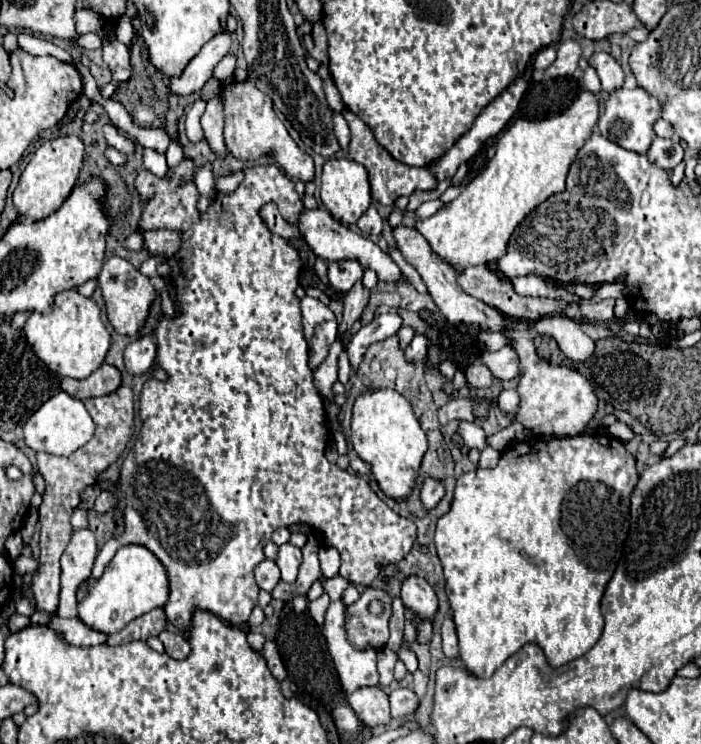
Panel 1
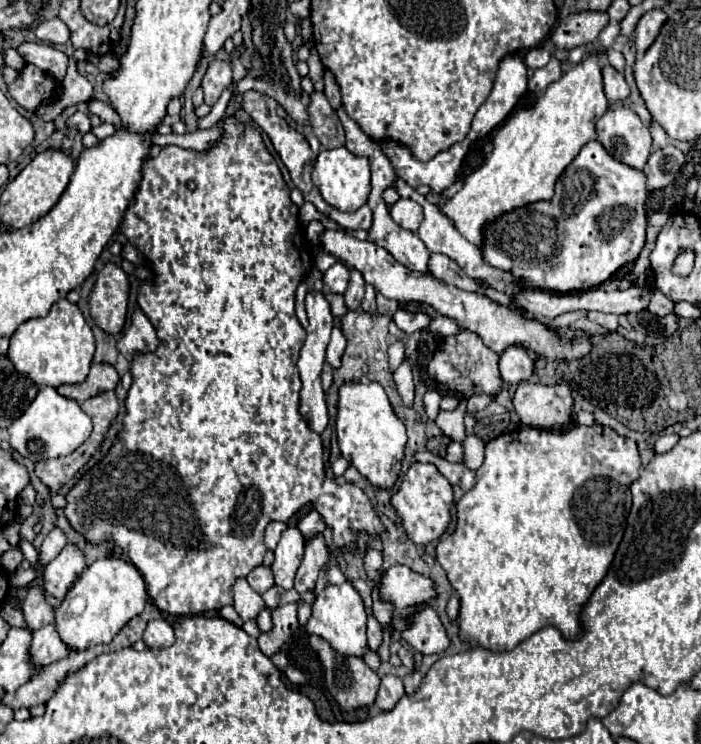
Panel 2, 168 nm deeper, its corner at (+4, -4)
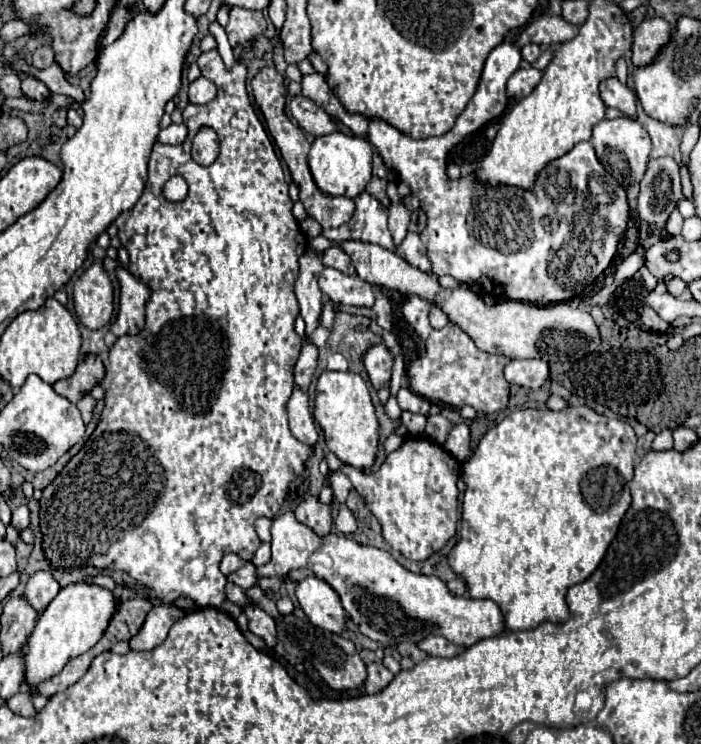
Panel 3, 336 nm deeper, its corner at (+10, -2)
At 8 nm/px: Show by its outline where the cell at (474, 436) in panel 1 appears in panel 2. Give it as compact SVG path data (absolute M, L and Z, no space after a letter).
M462 396L459 406L452 412L444 412L440 410L436 416L436 426L450 438L454 438L456 442L462 442L466 438L464 432L464 415L466 413L467 398Z

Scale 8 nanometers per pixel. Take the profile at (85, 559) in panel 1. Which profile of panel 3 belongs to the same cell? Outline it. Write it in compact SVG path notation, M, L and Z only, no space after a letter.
M36 572L30 580L28 580L28 586L26 586L26 592L24 592L24 598L38 610L42 612L50 602L52 598L58 594L60 590L60 584L56 582L56 578L50 574L50 572Z

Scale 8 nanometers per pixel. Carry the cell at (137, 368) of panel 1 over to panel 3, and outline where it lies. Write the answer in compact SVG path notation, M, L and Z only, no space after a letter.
M118 266L118 280L120 280L120 310L118 318L112 324L110 332L114 336L134 336L144 328L144 304L148 300L150 290L136 280L128 270Z

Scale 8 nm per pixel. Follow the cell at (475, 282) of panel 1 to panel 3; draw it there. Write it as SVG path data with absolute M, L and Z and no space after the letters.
M408 232L406 238L404 238L404 242L398 246L398 252L400 252L400 256L404 254L404 258L406 258L412 266L416 266L416 268L420 268L420 270L424 270L424 272L432 272L432 262L428 260L426 246L420 242L418 234Z

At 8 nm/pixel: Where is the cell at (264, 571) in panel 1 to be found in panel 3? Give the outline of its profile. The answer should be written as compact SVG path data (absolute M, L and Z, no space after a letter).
M246 562L240 570L236 570L234 574L230 574L228 580L234 582L234 584L238 584L238 586L242 586L244 590L248 590L248 588L252 588L252 586L258 582L256 566L254 566L252 562Z

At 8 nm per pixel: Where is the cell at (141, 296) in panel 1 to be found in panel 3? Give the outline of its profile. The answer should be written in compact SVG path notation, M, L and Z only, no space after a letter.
M94 262L74 284L74 310L86 328L106 326L114 312L114 288L102 266Z

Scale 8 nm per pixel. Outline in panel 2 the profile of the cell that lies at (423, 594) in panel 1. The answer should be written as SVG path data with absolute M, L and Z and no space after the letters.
M420 606L412 614L410 628L402 632L402 638L420 654L440 654L450 646L446 628L430 606Z

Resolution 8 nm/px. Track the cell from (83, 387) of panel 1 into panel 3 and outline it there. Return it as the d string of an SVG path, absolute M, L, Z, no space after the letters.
M90 354L90 356L84 356L80 360L76 372L70 378L58 380L52 388L60 396L64 396L64 398L68 398L70 402L76 404L84 394L88 394L94 386L98 386L102 382L104 374L106 374L106 370L104 370L104 364L102 364L100 356Z

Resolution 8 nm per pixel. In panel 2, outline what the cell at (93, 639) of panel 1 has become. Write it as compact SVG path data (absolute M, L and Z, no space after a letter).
M52 624L40 628L32 634L30 644L30 660L34 666L48 666L56 660L62 660L70 654L70 648L60 640L58 632Z

